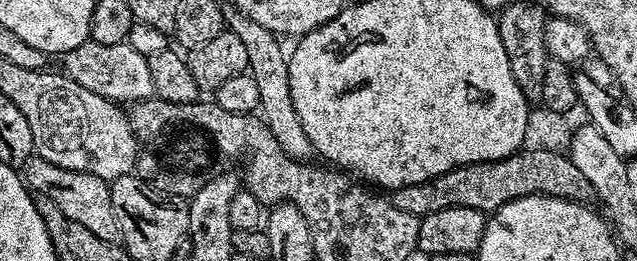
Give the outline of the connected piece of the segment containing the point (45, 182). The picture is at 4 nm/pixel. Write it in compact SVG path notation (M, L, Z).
M37 157L31 158L24 168L24 182L31 192L52 197L54 204L72 217L72 221L80 221L91 233L96 233L100 241L121 244L122 226L118 223L116 209L112 205L110 183L105 179L89 175L83 171L60 169L48 161Z

